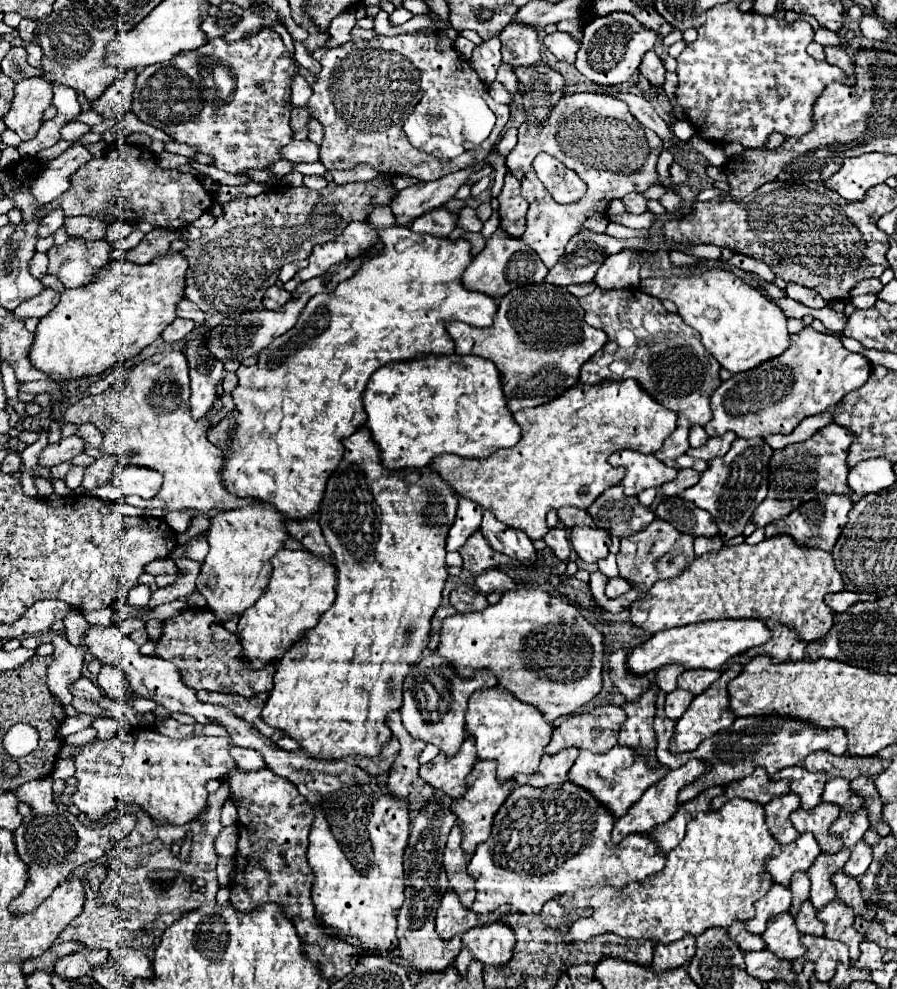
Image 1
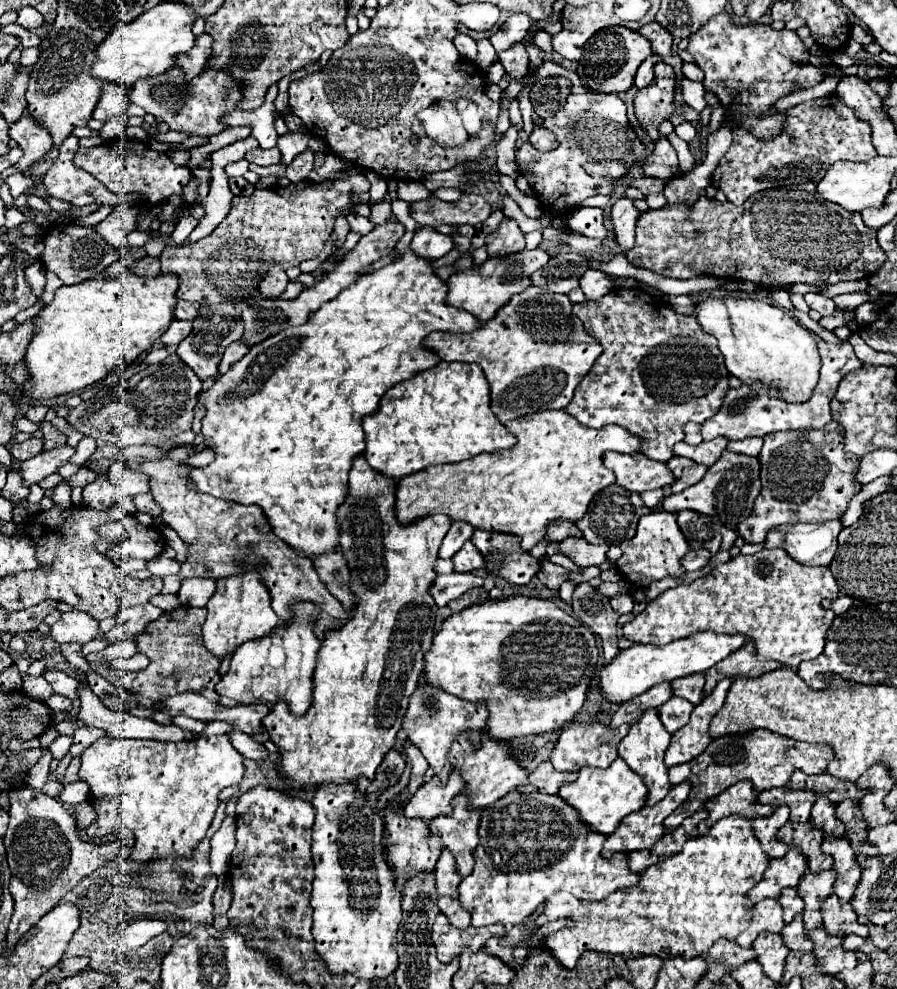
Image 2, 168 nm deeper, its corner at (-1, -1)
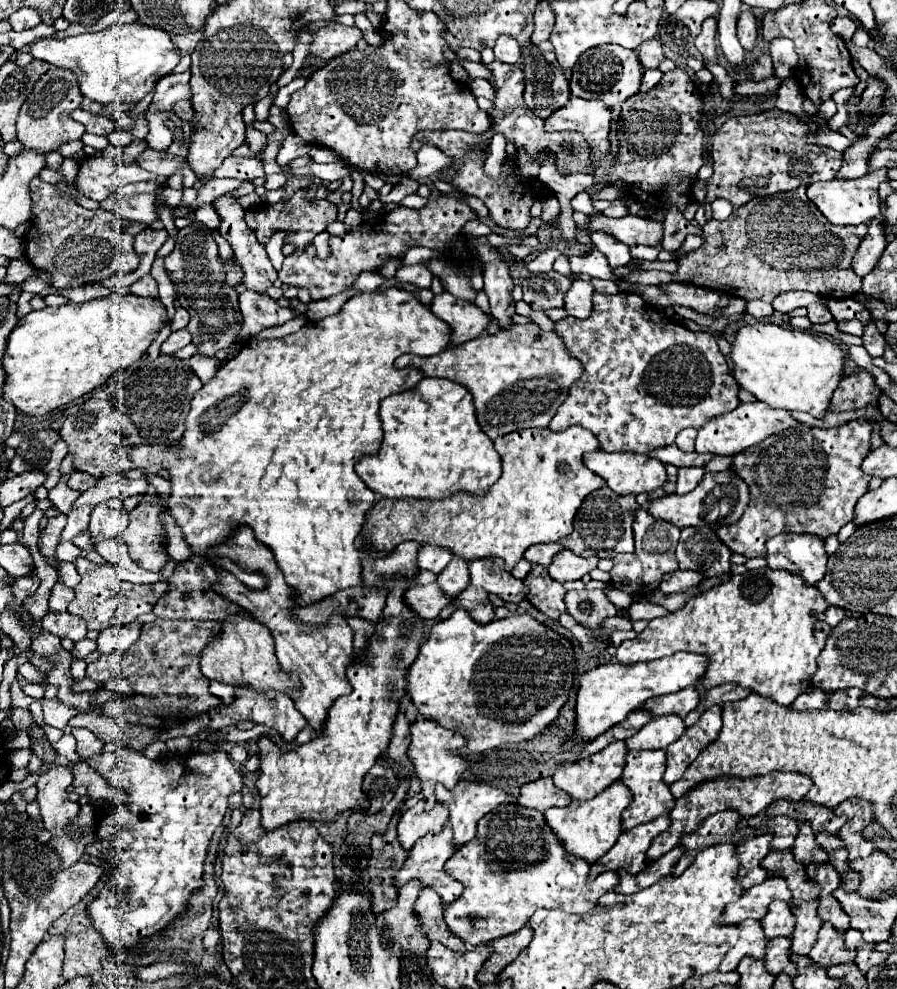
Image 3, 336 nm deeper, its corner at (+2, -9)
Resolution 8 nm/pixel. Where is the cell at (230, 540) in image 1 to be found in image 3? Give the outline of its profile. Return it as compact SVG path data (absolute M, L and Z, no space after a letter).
M236 613L228 617L222 625L222 633L204 649L200 669L210 681L220 681L232 687L252 687L260 693L284 693L292 697L300 689L300 679L296 673L282 671L274 655L272 633L266 625L260 625L252 615Z

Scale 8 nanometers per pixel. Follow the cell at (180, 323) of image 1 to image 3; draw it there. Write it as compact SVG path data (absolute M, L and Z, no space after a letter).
M182 329L182 331L172 331L170 337L162 343L160 351L166 353L166 355L172 355L172 353L176 353L178 349L182 349L184 345L188 345L190 341L192 341L192 339L190 339L190 333L188 333L186 329Z

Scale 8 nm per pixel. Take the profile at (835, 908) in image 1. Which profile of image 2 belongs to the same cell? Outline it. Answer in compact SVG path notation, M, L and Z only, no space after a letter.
M825 927L807 931L807 937L815 943L813 953L819 957L819 967L823 973L839 973L843 969L853 969L857 965L857 951L843 949L843 937L829 935Z

